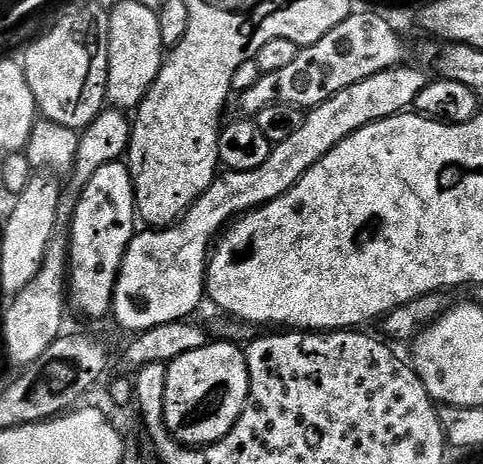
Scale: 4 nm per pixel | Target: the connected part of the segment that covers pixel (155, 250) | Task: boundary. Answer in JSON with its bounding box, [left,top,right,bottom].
[111,64,428,336]

